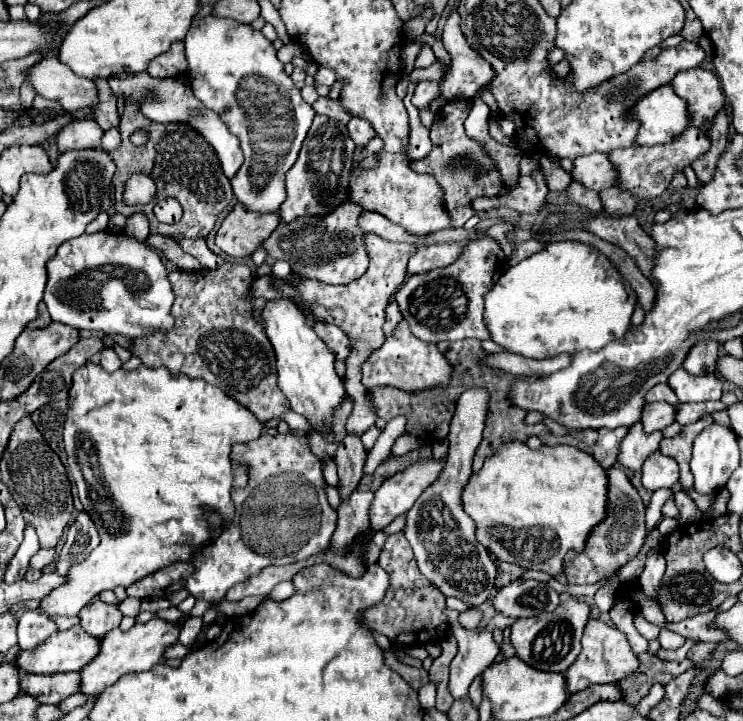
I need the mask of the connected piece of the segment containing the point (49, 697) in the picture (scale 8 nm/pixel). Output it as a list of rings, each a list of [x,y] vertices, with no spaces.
[[[80,672],[52,674],[52,676],[20,676],[20,690],[32,694],[40,704],[58,704],[80,690]]]

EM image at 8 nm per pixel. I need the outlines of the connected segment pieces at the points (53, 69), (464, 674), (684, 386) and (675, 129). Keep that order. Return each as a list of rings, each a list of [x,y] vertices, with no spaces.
[[[44,58],[28,72],[28,78],[40,96],[56,100],[64,112],[78,112],[98,104],[96,84],[76,76],[58,58]]]
[[[445,607],[444,613],[458,640],[458,654],[450,662],[448,692],[452,694],[454,700],[462,700],[468,696],[468,688],[472,680],[480,674],[480,670],[488,668],[494,662],[498,654],[498,646],[492,638],[492,632],[466,630],[460,626],[459,613],[456,610]]]
[[[684,368],[676,370],[668,378],[668,386],[676,392],[678,402],[708,402],[720,400],[722,396],[722,382],[716,374],[692,376]]]
[[[664,84],[640,98],[640,102],[626,112],[626,118],[640,124],[634,142],[638,146],[672,142],[680,130],[688,128],[688,112],[684,110],[684,102],[680,102],[680,96],[676,96],[670,84]]]

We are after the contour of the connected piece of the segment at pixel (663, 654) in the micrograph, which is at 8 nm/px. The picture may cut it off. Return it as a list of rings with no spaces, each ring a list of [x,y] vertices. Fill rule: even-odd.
[[[687,639],[685,644],[677,650],[664,650],[660,648],[657,652],[657,657],[664,661],[681,662],[686,658],[688,651],[695,643],[696,641]]]

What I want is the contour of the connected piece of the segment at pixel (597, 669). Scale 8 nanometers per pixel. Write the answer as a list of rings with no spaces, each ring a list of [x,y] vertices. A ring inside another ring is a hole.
[[[594,618],[586,624],[584,636],[582,636],[582,650],[578,658],[570,664],[570,668],[564,672],[566,678],[566,692],[574,694],[584,690],[586,686],[592,684],[608,684],[608,682],[618,682],[620,678],[630,676],[638,666],[638,656],[632,652],[626,636],[602,622],[600,618]]]

